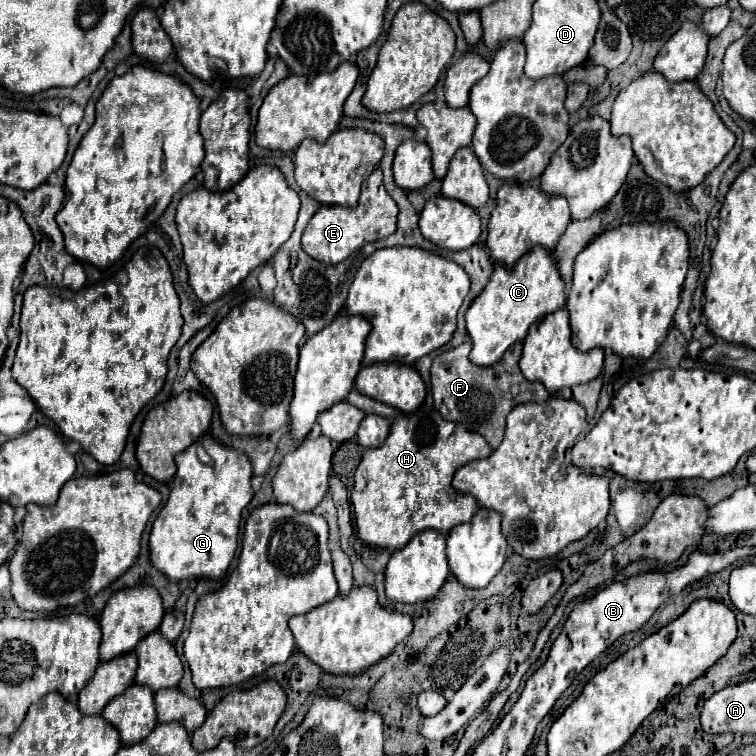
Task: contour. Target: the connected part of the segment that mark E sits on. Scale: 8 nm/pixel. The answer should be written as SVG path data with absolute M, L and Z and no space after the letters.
M376 168L366 184L362 186L360 200L354 208L342 208L342 206L320 206L320 210L312 216L308 222L304 236L302 236L302 250L324 264L338 264L346 260L350 254L358 252L364 244L382 240L390 236L396 230L398 220L398 206L386 192L382 184L382 170Z

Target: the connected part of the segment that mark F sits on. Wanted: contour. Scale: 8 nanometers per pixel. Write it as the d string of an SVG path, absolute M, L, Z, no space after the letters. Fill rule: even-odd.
M468 342L440 354L430 368L434 408L442 414L442 418L454 420L456 424L470 428L472 432L486 436L488 444L496 450L504 438L506 414L516 404L544 402L546 398L550 398L548 390L540 382L528 382L522 376L518 368L520 352L522 352L522 342L516 342L506 350L504 358L492 366L472 364L468 360Z

